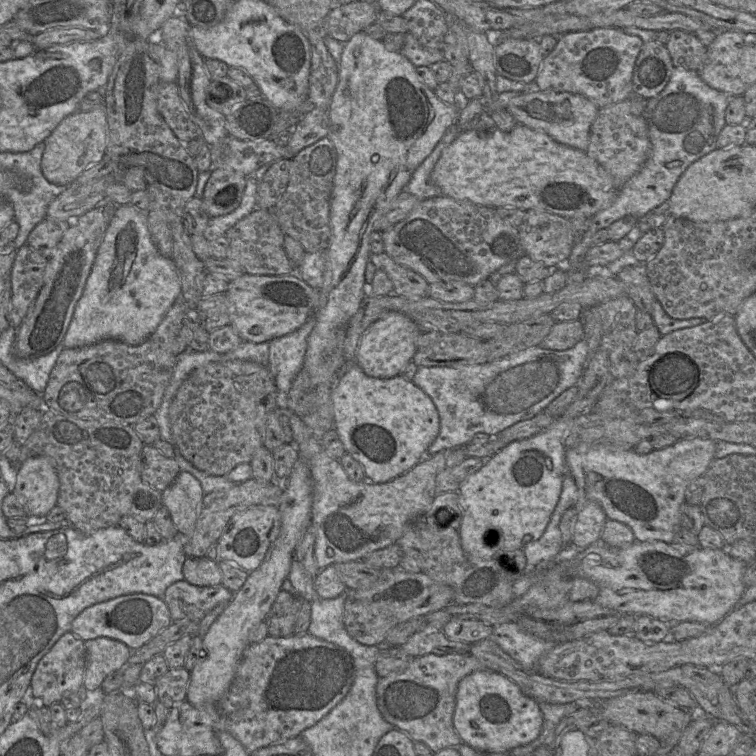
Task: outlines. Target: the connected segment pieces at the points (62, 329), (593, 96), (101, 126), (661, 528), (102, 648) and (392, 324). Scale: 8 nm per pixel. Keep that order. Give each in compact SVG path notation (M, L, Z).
M95 207L70 222L53 255L48 259L43 286L16 330L13 344L13 353L16 357L43 356L61 344L72 320L77 302L84 291L107 226L108 215L100 207Z
M595 27L558 36L554 49L546 55L534 80L540 91L553 90L582 95L598 108L629 99L633 93L633 70L644 42L617 27Z
M102 101L91 111L76 111L66 116L45 140L41 170L52 184L62 188L76 181L89 166L99 162L105 155L107 143L107 114Z
M683 438L671 446L659 450L653 450L648 454L638 454L633 449L625 449L607 444L580 444L576 448L567 449L565 453L566 473L570 473L575 480L578 490L587 502L596 502L604 510L607 519L622 522L628 525L634 533L635 540L638 542L661 541L671 545L673 535L680 525L680 508L686 502L686 494L689 484L697 477L704 475L715 459L716 441L704 438Z
M98 637L85 642L87 667L83 687L87 691L100 688L111 673L124 668L132 650L124 643L107 637Z
M396 311L383 314L364 334L357 352L357 363L370 377L400 376L418 349L417 332L416 322L405 314Z

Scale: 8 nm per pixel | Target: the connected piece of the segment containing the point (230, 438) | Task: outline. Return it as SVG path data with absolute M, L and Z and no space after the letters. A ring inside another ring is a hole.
M233 360L227 362L211 362L195 369L183 381L176 392L169 409L169 420L173 433L173 438L182 456L191 462L197 469L214 476L226 476L238 464L250 463L255 452L263 447L262 436L263 427L267 415L277 408L277 387L274 377L267 366L244 360Z

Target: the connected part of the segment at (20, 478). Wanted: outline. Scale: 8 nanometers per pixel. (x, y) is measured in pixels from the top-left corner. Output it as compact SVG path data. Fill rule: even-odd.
M32 456L17 466L13 492L28 518L45 517L57 505L60 482L51 460Z

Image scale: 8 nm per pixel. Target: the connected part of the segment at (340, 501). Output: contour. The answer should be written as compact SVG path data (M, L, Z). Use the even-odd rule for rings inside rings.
M291 414L290 427L293 443L299 455L307 459L313 482L313 502L311 524L315 528L315 558L320 569L330 565L355 560L362 560L367 554L396 543L407 527L417 519L424 517L437 495L435 481L437 475L446 468L444 451L424 456L423 459L411 470L395 479L376 484L369 480L354 482L350 480L339 460L331 458L317 440L313 431L295 414Z

